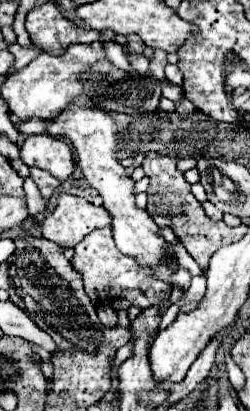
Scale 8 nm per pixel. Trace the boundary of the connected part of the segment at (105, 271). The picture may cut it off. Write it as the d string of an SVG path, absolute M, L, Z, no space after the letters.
M110 227L96 229L88 233L76 247L74 247L74 257L72 257L74 269L82 275L84 281L84 291L90 297L94 305L104 305L112 303L112 299L128 299L134 305L140 305L146 309L156 297L168 299L172 287L152 275L150 269L144 269L138 265L138 261L130 255L124 255L116 249L112 241L112 231Z

